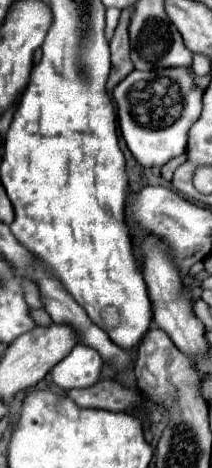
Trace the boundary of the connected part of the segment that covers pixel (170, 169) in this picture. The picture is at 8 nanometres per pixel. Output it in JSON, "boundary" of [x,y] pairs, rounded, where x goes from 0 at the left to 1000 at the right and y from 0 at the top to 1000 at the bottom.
{"boundary":[[[873,329],[863,333],[835,333],[835,338],[816,338],[816,342],[797,342],[769,359],[759,359],[759,376],[797,389],[807,380],[816,380],[816,368],[835,363],[835,355],[854,355],[873,346]]]}

